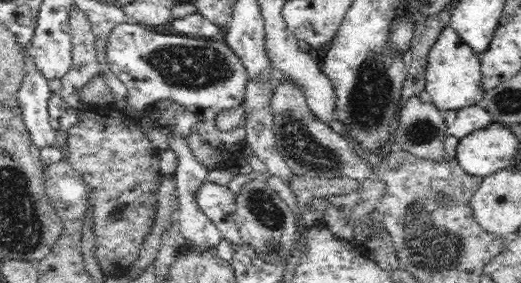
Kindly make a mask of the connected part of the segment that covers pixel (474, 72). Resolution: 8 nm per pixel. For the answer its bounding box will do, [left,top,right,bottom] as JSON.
[425,26,485,111]

